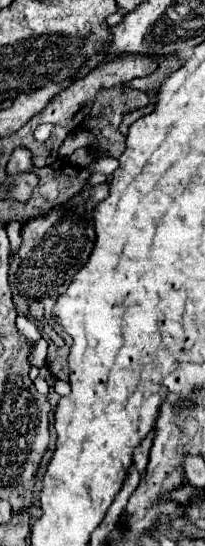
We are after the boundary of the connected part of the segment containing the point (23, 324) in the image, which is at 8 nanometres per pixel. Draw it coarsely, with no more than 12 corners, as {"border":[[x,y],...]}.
{"border":[[26,316],[16,318],[16,328],[30,342],[42,338],[40,328]]}

